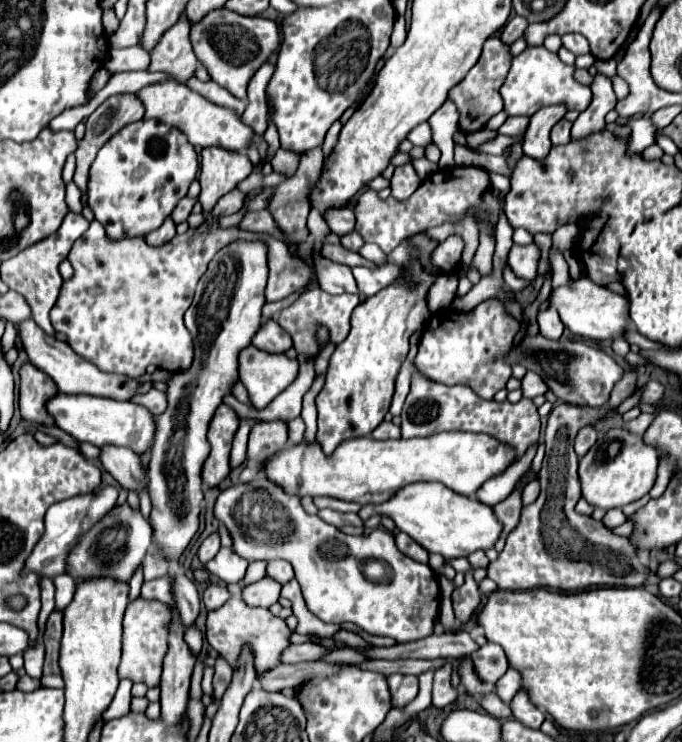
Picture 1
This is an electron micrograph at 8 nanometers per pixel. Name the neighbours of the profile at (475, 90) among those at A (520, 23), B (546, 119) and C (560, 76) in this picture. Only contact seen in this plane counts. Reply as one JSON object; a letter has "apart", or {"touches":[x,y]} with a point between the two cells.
{"A":{"touches":[504,41]},"B":"apart","C":{"touches":[503,84]}}

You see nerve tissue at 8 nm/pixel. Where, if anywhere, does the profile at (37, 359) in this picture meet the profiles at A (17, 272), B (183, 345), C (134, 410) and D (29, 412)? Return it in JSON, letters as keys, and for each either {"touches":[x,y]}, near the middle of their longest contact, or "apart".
{"A":{"touches":[41,328]},"B":{"touches":[96,364]},"C":{"touches":[94,394]},"D":{"touches":[46,374]}}

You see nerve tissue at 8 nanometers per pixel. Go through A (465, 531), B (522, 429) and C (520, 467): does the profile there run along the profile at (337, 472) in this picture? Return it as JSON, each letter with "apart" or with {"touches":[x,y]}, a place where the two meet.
{"A":{"touches":[419,482]},"B":{"touches":[467,431]},"C":{"touches":[496,476]}}

